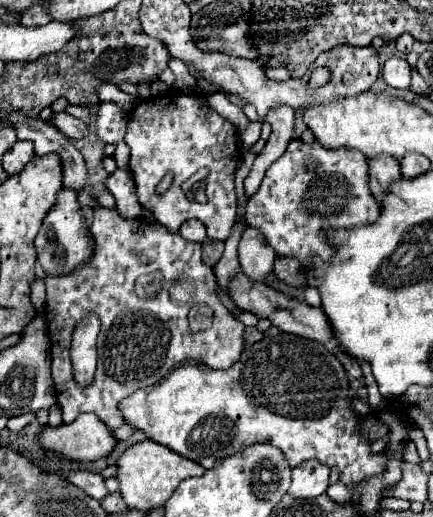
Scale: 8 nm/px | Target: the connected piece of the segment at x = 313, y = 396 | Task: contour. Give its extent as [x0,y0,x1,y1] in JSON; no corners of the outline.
[118,334,386,486]

